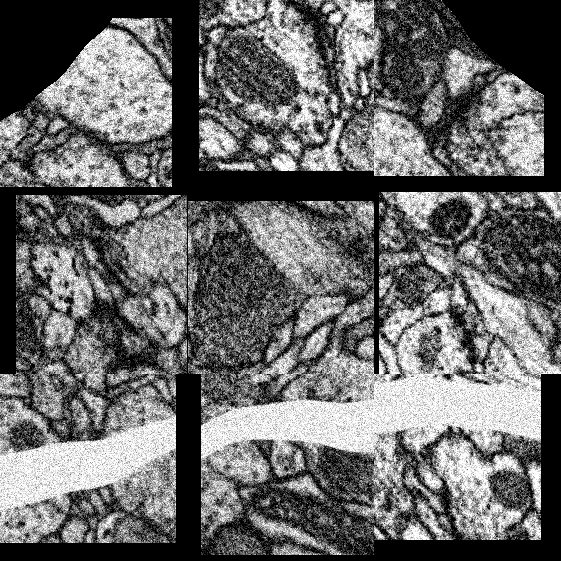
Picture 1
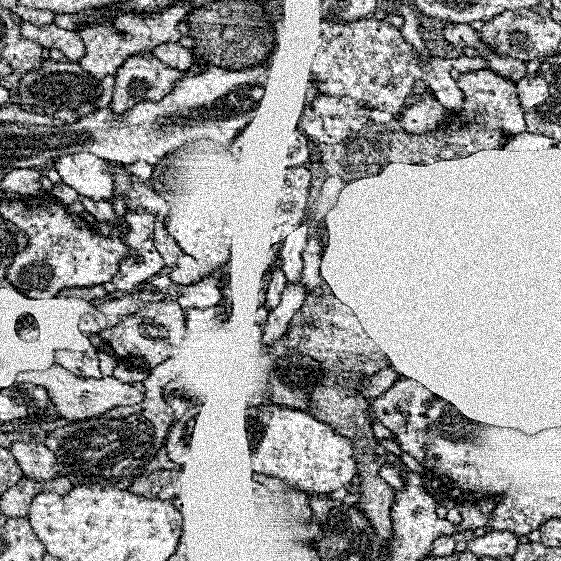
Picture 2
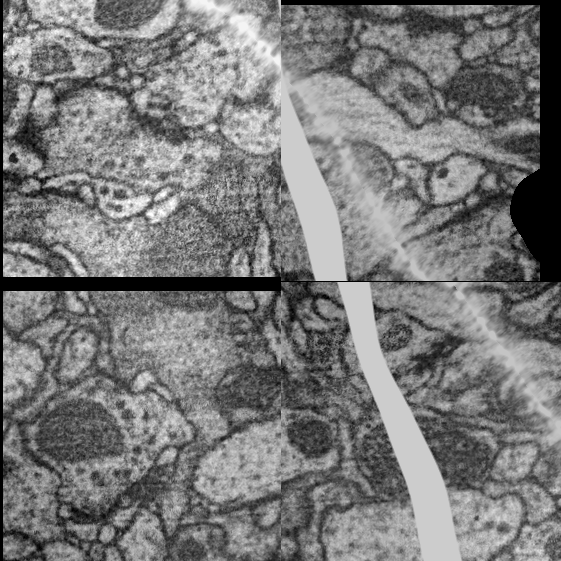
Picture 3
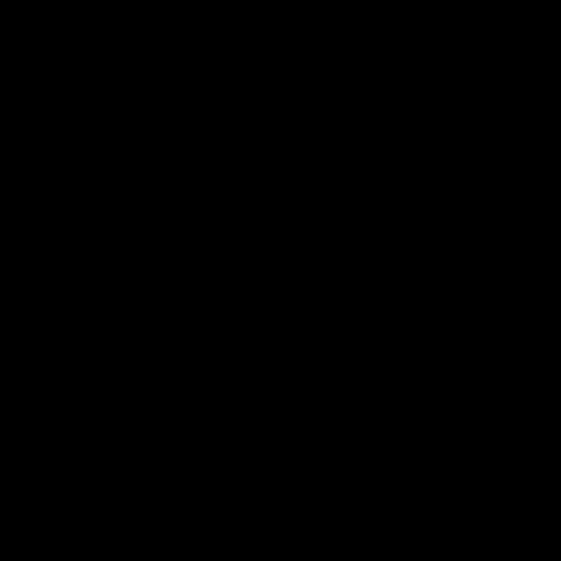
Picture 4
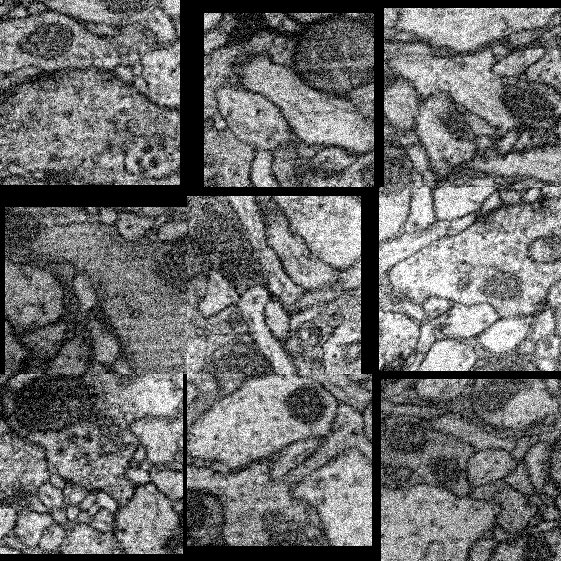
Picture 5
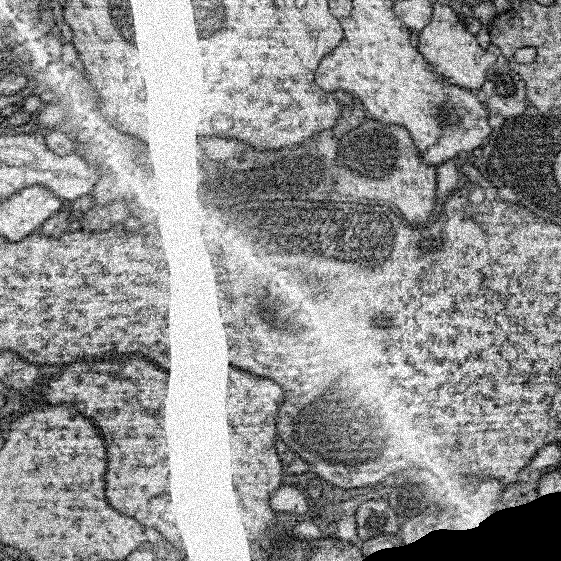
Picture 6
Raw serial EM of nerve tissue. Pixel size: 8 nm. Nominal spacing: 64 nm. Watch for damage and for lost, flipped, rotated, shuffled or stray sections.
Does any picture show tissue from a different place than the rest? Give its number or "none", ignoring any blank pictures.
6

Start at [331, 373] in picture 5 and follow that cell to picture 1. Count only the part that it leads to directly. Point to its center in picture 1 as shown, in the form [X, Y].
[438, 348]

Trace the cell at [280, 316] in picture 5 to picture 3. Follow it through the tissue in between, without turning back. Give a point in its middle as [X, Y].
[281, 303]

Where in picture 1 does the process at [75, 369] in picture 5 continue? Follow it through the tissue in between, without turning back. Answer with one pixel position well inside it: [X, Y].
[208, 139]

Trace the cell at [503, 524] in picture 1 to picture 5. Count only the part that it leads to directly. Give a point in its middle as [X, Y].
[490, 263]

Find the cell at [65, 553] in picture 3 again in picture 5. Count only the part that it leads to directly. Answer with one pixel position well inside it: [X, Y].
[29, 527]

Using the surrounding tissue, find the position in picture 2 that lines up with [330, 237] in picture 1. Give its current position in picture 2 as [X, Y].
[327, 364]

